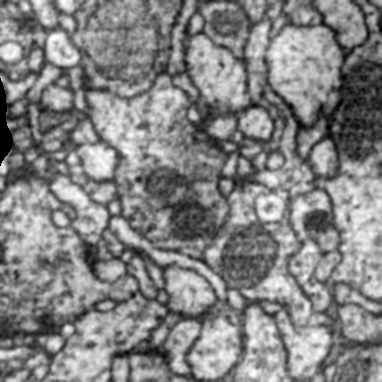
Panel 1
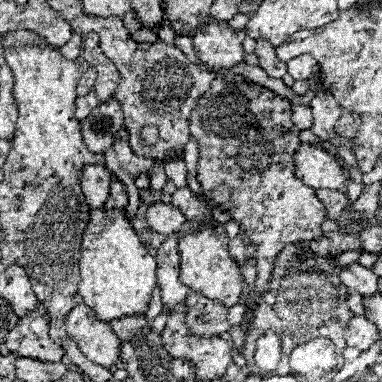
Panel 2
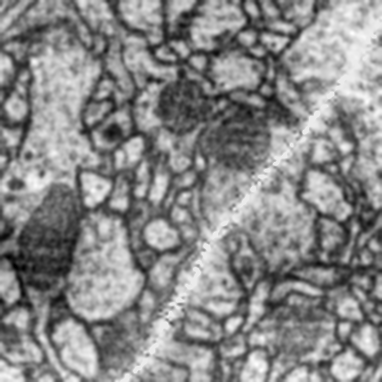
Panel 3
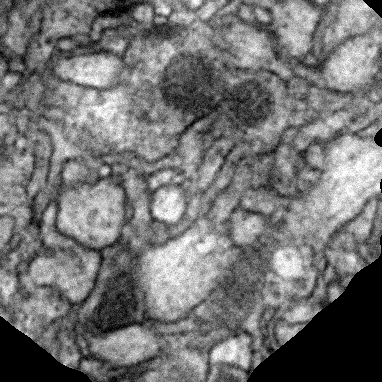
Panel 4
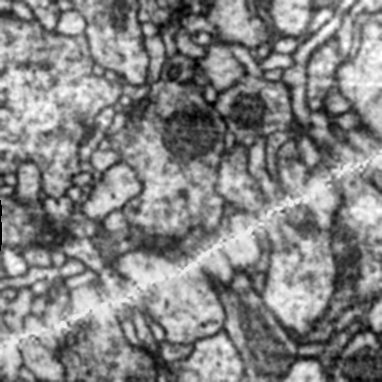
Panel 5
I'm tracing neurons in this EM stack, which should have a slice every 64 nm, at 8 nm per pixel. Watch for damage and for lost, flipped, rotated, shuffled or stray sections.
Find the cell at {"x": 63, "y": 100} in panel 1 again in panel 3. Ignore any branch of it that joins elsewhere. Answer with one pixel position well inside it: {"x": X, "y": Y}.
{"x": 381, "y": 288}

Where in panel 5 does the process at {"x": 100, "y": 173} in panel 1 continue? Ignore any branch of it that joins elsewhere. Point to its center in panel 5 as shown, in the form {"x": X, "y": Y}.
{"x": 118, "y": 185}

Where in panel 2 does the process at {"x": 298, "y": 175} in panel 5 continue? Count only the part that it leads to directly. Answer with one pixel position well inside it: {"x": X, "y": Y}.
{"x": 118, "y": 199}

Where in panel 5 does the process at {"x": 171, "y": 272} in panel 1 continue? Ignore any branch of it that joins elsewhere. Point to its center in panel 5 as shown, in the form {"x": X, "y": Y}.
{"x": 218, "y": 67}

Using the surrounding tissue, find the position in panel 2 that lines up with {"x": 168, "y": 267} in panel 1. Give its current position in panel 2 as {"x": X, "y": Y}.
{"x": 247, "y": 72}

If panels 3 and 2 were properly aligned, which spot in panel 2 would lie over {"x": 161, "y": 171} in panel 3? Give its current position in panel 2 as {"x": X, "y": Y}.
{"x": 155, "y": 152}

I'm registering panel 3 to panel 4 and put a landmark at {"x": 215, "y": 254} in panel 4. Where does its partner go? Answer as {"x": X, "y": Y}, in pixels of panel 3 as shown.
{"x": 91, "y": 228}

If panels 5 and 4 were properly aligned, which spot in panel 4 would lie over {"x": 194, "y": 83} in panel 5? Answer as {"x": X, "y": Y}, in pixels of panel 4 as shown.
{"x": 229, "y": 46}

